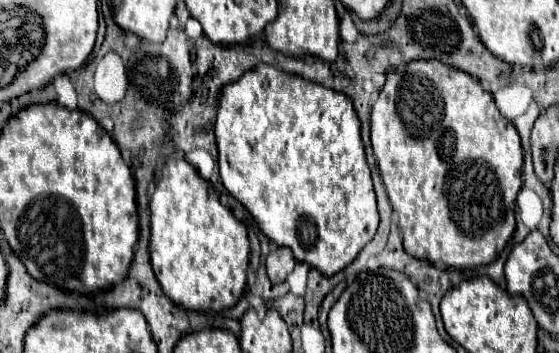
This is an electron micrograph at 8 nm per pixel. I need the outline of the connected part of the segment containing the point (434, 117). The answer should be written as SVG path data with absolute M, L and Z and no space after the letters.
M411 61L399 69L393 69L387 73L387 83L379 91L373 109L371 109L371 143L373 153L377 159L377 169L381 173L383 185L387 189L387 195L391 199L393 209L399 215L399 231L403 235L403 247L409 255L417 259L425 259L433 265L451 267L451 269L473 269L481 265L489 265L497 259L497 255L505 249L507 241L515 233L515 199L523 185L523 149L519 141L519 133L515 125L505 119L489 91L481 87L477 79L473 79L469 73L453 69L441 61Z

